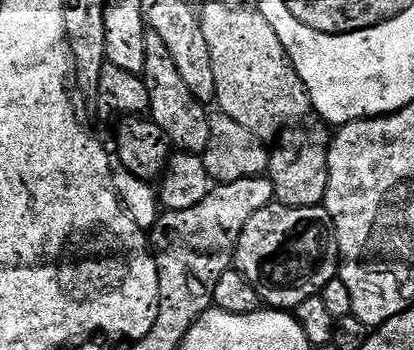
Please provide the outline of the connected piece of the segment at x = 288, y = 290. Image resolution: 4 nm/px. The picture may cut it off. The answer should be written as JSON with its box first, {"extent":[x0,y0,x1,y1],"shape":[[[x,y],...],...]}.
{"extent":[236,202,340,310],"shape":[[[279,202],[264,206],[260,210],[256,210],[256,214],[252,214],[252,218],[248,218],[248,226],[244,226],[244,230],[238,239],[238,247],[236,249],[236,267],[239,272],[244,274],[244,278],[248,278],[248,282],[252,282],[252,286],[256,290],[256,294],[260,294],[263,305],[270,310],[293,310],[296,306],[300,306],[300,302],[304,302],[304,298],[312,298],[321,293],[322,287],[330,280],[335,279],[340,272],[340,261],[338,258],[338,235],[334,232],[334,223],[328,214],[325,206],[313,208],[293,208],[290,205],[284,205]]]}

